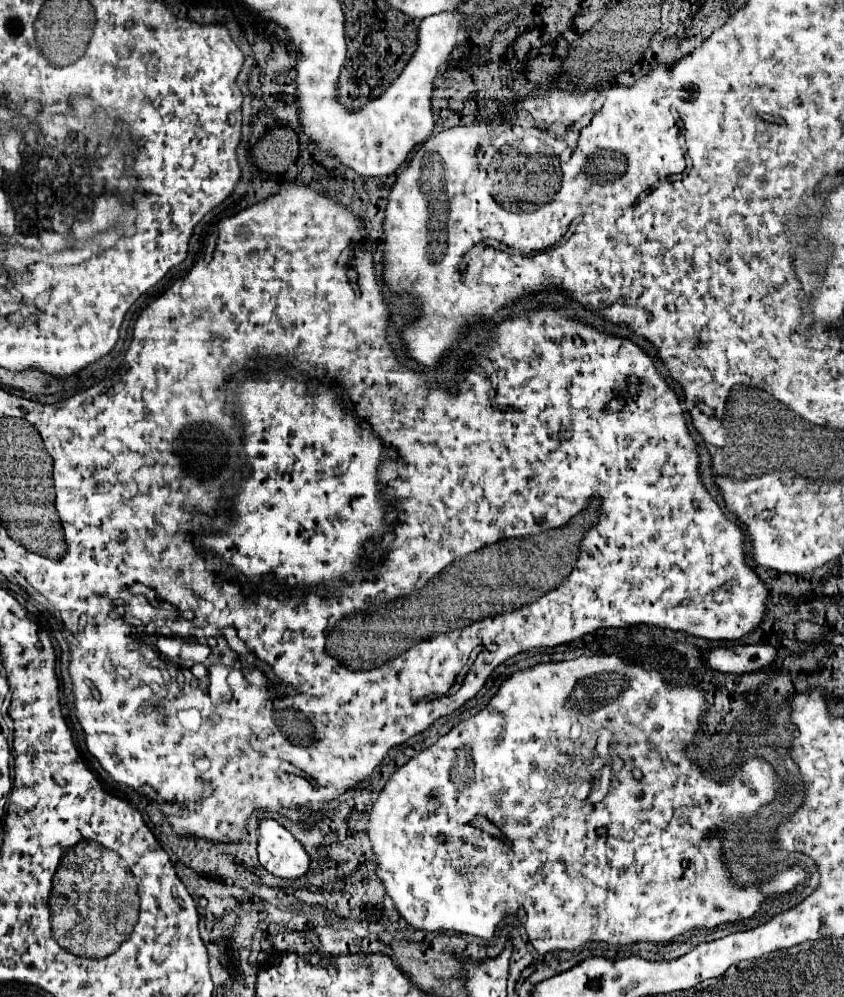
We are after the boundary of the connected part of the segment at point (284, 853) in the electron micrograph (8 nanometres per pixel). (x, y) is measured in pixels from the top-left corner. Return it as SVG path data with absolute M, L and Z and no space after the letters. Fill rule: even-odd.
M275 819L261 821L257 851L259 863L275 877L301 879L307 875L311 865L311 857L303 845Z

